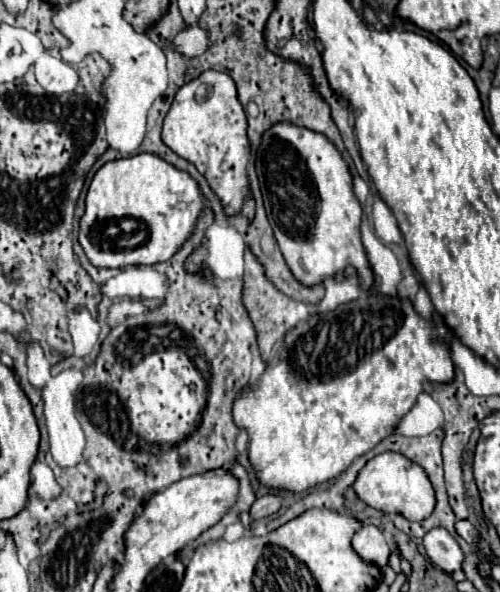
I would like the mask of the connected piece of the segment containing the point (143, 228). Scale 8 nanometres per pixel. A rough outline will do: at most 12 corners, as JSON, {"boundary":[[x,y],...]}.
{"boundary":[[147,152],[95,174],[91,264],[165,262],[203,214],[199,184]]}

